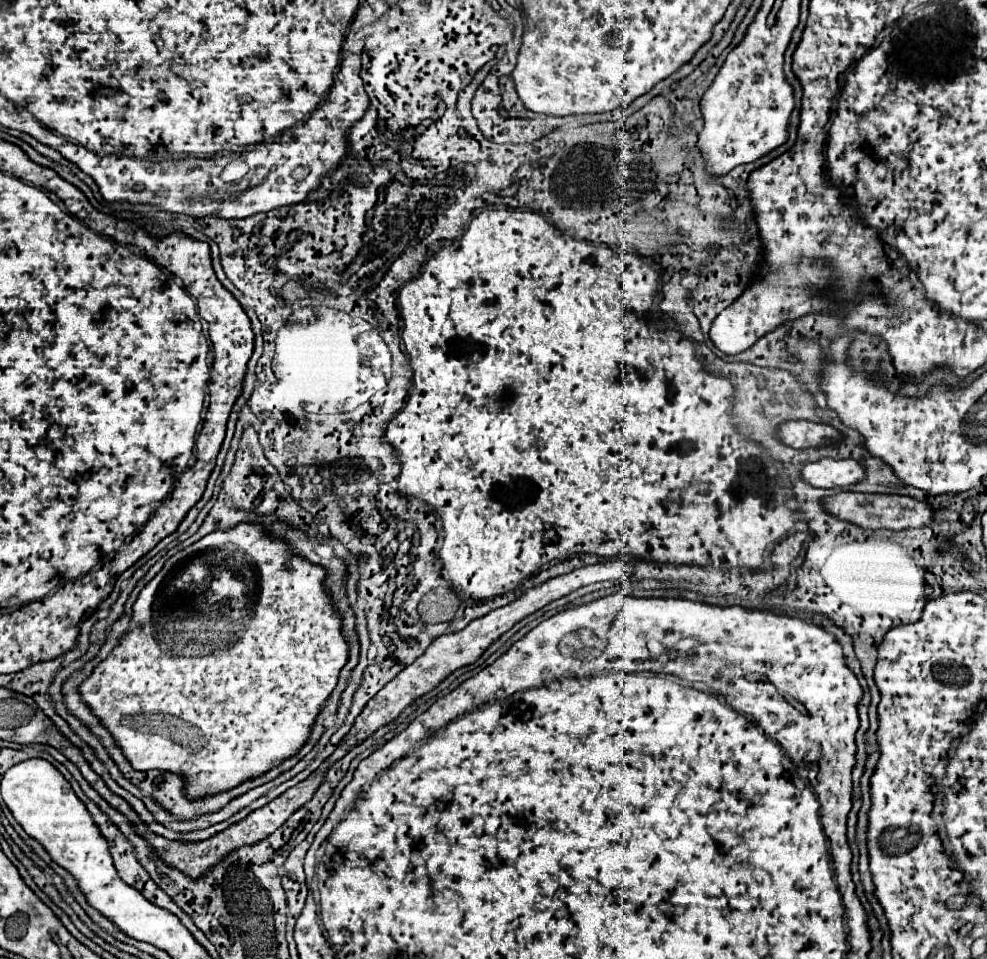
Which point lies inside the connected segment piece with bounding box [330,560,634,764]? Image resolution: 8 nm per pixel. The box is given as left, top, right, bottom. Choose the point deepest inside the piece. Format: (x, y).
(447, 653)

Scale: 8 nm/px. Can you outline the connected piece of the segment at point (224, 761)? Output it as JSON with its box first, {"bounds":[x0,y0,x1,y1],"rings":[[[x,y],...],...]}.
{"bounds":[78,522,350,800],"rings":[[[240,522],[226,530],[214,530],[196,544],[176,552],[166,560],[164,568],[140,590],[134,606],[132,620],[126,636],[118,640],[112,652],[92,670],[92,674],[78,686],[82,702],[100,720],[100,724],[112,734],[122,756],[132,764],[134,770],[162,770],[184,778],[184,796],[188,800],[200,800],[226,790],[232,790],[248,780],[254,780],[284,760],[296,756],[312,734],[318,714],[326,706],[332,690],[338,684],[340,670],[348,662],[350,646],[342,634],[342,616],[336,610],[330,592],[326,590],[326,570],[318,564],[292,552],[288,542],[270,536],[266,526]]]}

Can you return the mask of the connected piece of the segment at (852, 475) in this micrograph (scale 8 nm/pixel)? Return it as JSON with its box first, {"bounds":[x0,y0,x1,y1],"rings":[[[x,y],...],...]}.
{"bounds":[800,458,864,488],"rings":[[[822,458],[818,462],[810,462],[800,470],[800,478],[814,488],[846,488],[864,478],[864,468],[848,458],[848,460],[832,460]]]}

